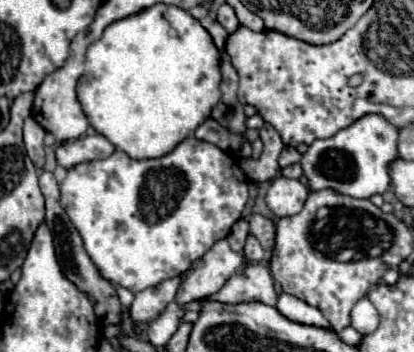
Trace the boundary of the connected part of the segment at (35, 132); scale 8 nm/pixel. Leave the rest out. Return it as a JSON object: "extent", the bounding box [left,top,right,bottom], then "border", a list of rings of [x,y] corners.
{"extent":[23,118,45,170],"border":[[[25,118],[25,126],[23,126],[23,140],[25,140],[25,148],[27,148],[27,156],[31,158],[31,162],[35,164],[37,170],[43,168],[45,164],[45,150],[43,150],[43,138],[45,138],[45,130],[33,120],[33,118]]]}

